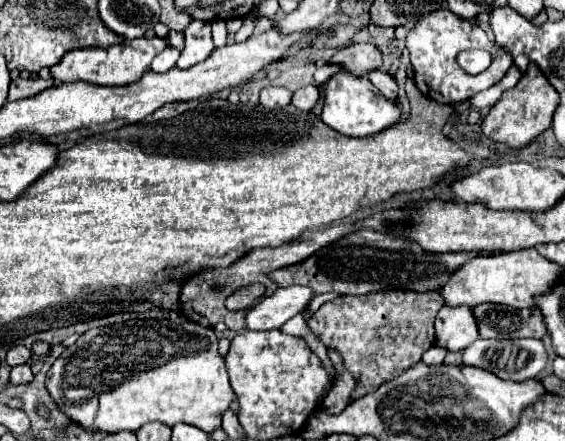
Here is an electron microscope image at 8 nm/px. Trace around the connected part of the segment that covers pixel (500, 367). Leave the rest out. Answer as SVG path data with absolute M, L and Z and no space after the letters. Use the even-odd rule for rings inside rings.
M476 339L462 351L462 363L486 369L500 379L526 381L534 379L546 367L546 349L538 339Z

